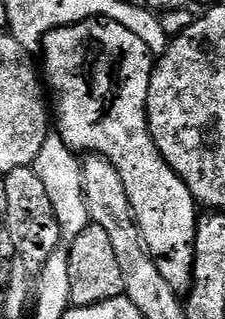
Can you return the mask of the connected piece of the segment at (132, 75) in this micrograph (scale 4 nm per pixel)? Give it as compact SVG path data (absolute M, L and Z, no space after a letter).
M94 18L78 24L69 24L65 28L56 28L45 35L39 49L45 55L43 80L53 91L57 99L55 112L55 132L60 143L66 144L78 154L96 154L103 156L115 166L119 178L123 178L123 190L131 202L133 217L137 219L137 228L141 231L141 241L149 252L149 257L159 266L159 274L167 281L167 286L178 294L188 293L193 282L193 259L195 258L195 234L199 219L199 205L194 200L191 190L171 170L171 166L159 154L155 142L149 133L147 118L147 90L155 57L147 50L139 34L131 34L127 26L119 26L114 20Z

